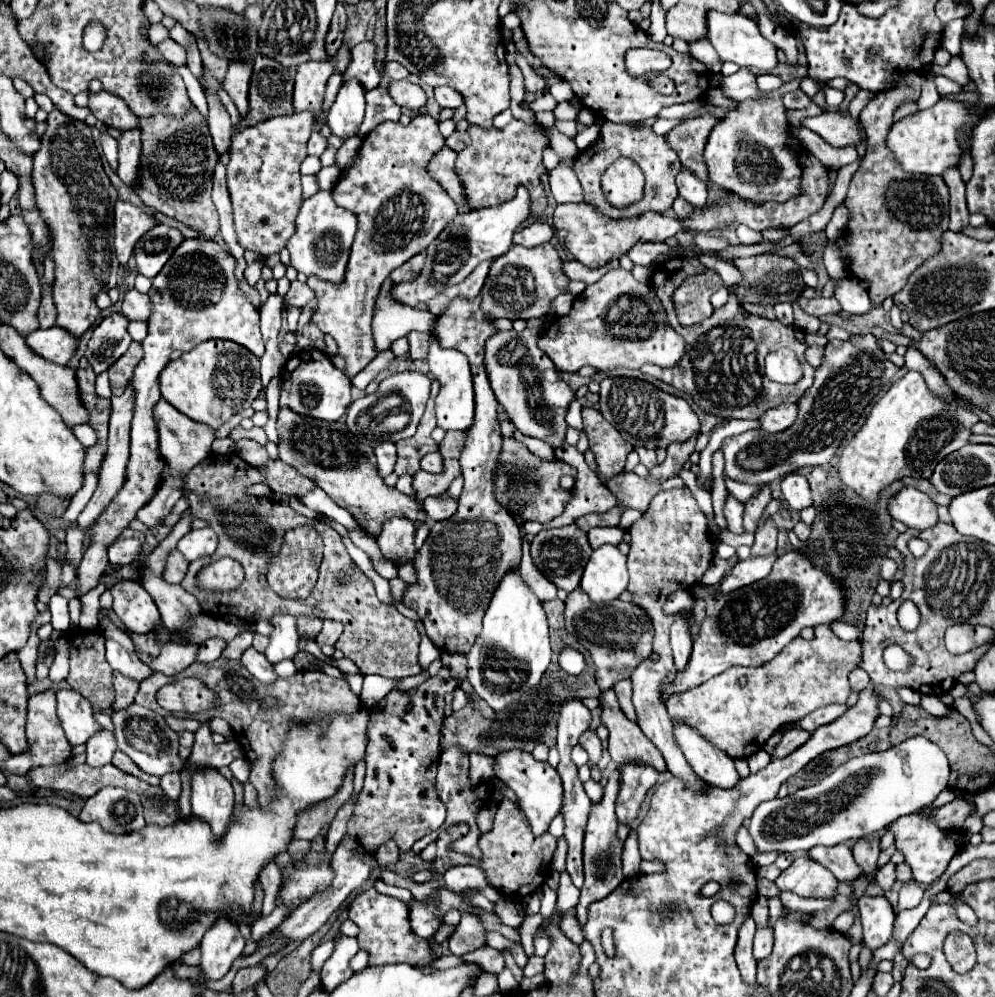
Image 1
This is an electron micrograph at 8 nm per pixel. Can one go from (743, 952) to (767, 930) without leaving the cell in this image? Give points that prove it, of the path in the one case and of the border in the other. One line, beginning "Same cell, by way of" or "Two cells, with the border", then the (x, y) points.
Two cells, with the border (756, 926), (753, 953), (755, 959), (758, 962)

